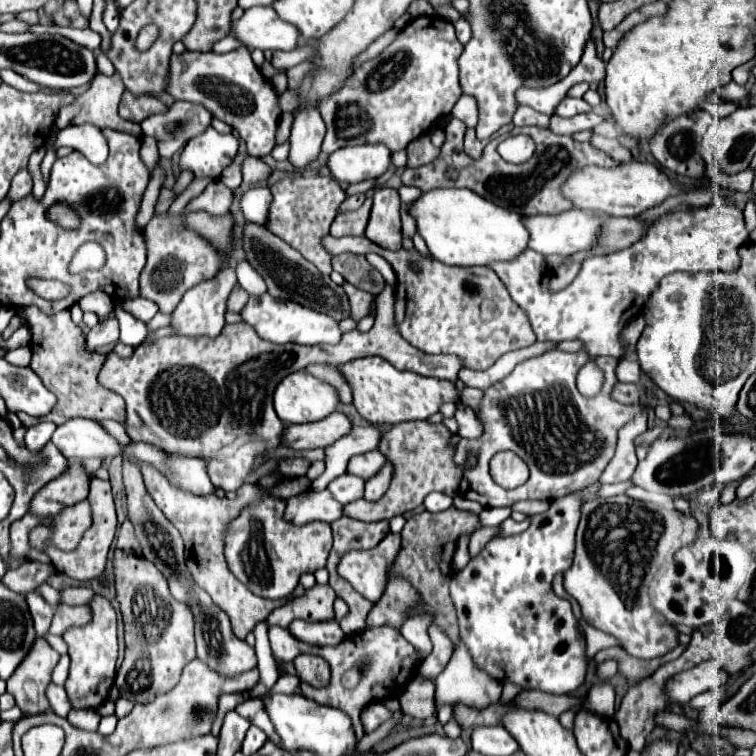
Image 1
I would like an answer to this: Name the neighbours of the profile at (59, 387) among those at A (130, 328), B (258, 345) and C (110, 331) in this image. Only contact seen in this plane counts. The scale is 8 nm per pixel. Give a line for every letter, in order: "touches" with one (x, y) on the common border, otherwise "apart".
A: touches (126, 344)
B: touches (112, 389)
C: touches (89, 348)

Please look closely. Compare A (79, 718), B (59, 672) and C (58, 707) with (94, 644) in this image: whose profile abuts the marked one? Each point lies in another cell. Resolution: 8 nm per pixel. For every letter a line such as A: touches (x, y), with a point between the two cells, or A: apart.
A: touches (83, 708)
B: touches (68, 668)
C: touches (67, 696)

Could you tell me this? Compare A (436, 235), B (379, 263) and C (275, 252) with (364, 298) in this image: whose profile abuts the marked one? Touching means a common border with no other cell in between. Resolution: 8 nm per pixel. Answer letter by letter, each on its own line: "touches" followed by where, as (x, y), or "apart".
A: apart
B: apart
C: touches (348, 300)

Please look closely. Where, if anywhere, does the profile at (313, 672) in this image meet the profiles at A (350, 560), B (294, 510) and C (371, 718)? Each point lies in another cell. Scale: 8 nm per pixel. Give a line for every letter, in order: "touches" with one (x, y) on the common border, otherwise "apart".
A: apart
B: apart
C: apart

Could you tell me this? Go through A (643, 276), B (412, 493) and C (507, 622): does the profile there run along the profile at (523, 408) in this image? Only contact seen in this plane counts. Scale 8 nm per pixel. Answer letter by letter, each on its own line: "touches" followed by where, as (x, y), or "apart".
A: touches (600, 355)
B: touches (453, 460)
C: touches (574, 491)

